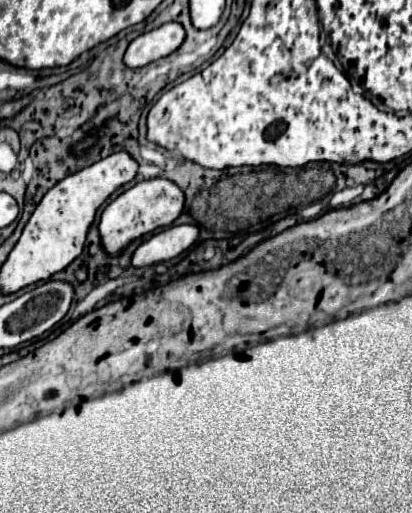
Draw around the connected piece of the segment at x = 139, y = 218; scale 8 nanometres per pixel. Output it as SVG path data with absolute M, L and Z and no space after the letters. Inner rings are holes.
M147 179L133 185L103 209L99 219L101 247L109 257L121 255L135 239L141 239L143 235L159 227L171 225L183 211L183 201L185 201L183 191L169 179Z

